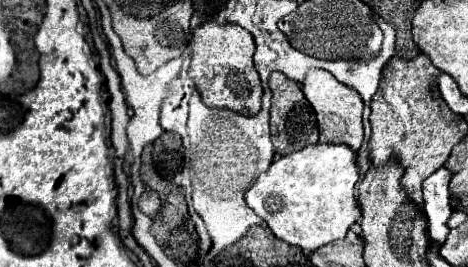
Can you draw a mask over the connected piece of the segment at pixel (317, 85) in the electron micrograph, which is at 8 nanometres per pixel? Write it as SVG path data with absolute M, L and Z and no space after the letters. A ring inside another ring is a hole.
M313 69L313 71L309 71L309 75L303 83L303 93L317 115L319 133L321 133L319 143L345 143L353 151L359 151L359 147L363 143L363 125L361 125L363 101L357 95L357 91L339 83L331 73L321 71L321 69Z

